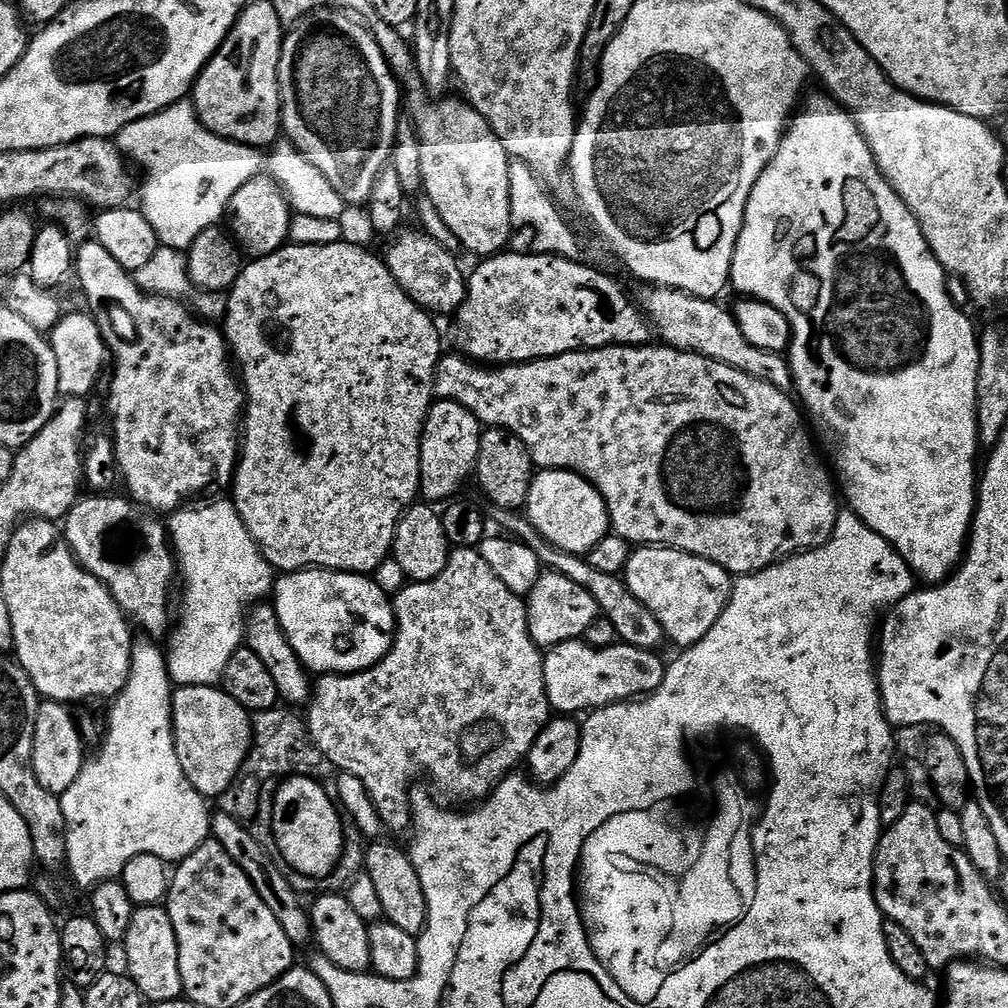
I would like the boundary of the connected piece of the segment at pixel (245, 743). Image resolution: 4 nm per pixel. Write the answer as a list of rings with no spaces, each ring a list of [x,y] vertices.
[[[177,687],[172,694],[172,733],[190,786],[202,797],[219,798],[243,770],[252,749],[252,716],[223,687]]]

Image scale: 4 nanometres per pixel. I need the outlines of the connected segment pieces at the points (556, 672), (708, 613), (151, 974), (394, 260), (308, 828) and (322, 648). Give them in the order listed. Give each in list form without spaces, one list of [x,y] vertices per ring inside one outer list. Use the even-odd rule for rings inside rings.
[[[583,639],[567,640],[547,649],[544,652],[544,681],[549,709],[556,714],[588,714],[608,704],[623,704],[658,690],[666,664],[654,653],[627,642],[596,648]]]
[[[659,546],[637,547],[628,559],[622,579],[628,586],[628,593],[640,603],[640,607],[652,619],[660,623],[660,632],[663,635],[668,635],[680,650],[691,648],[706,634],[710,634],[710,626],[714,626],[714,622],[718,622],[722,610],[726,610],[734,583],[733,577],[725,568],[706,558],[698,558],[689,552],[679,552],[676,548],[661,548]]]
[[[142,904],[133,911],[130,918],[130,930],[126,930],[126,938],[122,942],[124,956],[128,959],[127,975],[132,977],[134,986],[138,986],[145,1001],[159,1006],[162,1002],[179,1000],[184,996],[182,986],[182,970],[178,970],[178,938],[174,934],[174,922],[170,922],[167,907],[160,904]]]
[[[423,230],[415,231],[416,232],[401,231],[399,235],[392,240],[397,239],[389,246],[388,256],[386,255],[386,263],[390,274],[396,279],[398,286],[402,286],[404,293],[407,294],[415,304],[419,304],[425,312],[429,314],[441,312],[442,315],[449,315],[448,317],[451,317],[453,314],[459,312],[460,307],[464,305],[464,299],[468,293],[466,272],[460,269],[459,262],[452,257],[454,255],[449,249],[438,243],[434,238],[428,236]]]
[[[289,776],[279,785],[281,788],[272,800],[272,836],[280,851],[279,859],[289,869],[292,867],[304,876],[330,875],[339,866],[340,855],[344,852],[341,809],[334,803],[330,792],[328,797],[327,790],[320,783],[311,776]]]
[[[323,568],[281,575],[274,584],[274,607],[294,654],[313,673],[361,672],[373,668],[392,649],[396,609],[367,575]]]

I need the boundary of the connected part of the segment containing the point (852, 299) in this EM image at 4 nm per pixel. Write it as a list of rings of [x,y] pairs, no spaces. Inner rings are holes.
[[[823,99],[824,100],[814,101],[805,112],[800,110],[793,115],[790,121],[790,127],[785,131],[784,137],[780,140],[780,145],[774,154],[774,158],[768,163],[766,170],[762,170],[762,174],[758,178],[758,182],[750,194],[748,205],[744,211],[744,225],[740,231],[740,237],[736,243],[734,258],[732,259],[730,284],[733,289],[736,287],[737,290],[741,292],[739,294],[741,297],[760,300],[763,304],[774,306],[774,310],[778,310],[788,319],[788,324],[792,327],[792,341],[788,343],[786,359],[788,362],[788,369],[792,372],[794,392],[798,397],[799,403],[806,409],[807,419],[810,421],[811,427],[814,429],[819,443],[822,445],[822,448],[822,443],[824,443],[824,448],[828,451],[829,457],[827,456],[827,459],[830,461],[831,471],[838,481],[838,488],[842,493],[843,499],[844,496],[848,499],[847,507],[855,512],[858,518],[862,518],[862,522],[866,522],[866,526],[870,526],[870,530],[874,530],[882,538],[886,538],[886,542],[892,544],[896,553],[907,562],[913,573],[915,573],[919,579],[921,576],[921,578],[925,580],[923,582],[925,585],[936,586],[947,580],[948,577],[956,571],[958,565],[963,561],[966,555],[966,545],[970,540],[970,529],[972,527],[976,510],[976,501],[978,499],[978,464],[976,468],[976,448],[978,449],[978,437],[976,434],[976,391],[978,390],[978,366],[980,365],[980,341],[978,339],[978,331],[976,332],[975,326],[972,325],[971,318],[968,317],[962,309],[956,308],[955,302],[952,301],[951,294],[948,293],[947,286],[944,285],[944,280],[946,281],[944,268],[938,262],[936,255],[930,250],[930,246],[926,242],[926,238],[922,234],[918,222],[912,217],[912,211],[910,211],[902,202],[899,194],[888,185],[886,178],[881,174],[880,169],[877,168],[876,159],[872,157],[870,146],[862,138],[862,134],[858,130],[856,123],[852,121],[851,116],[849,116],[843,108],[834,106],[831,99]]]

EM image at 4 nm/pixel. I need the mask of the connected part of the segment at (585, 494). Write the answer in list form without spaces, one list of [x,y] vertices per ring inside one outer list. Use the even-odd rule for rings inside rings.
[[[567,470],[537,471],[527,485],[527,492],[528,509],[526,509],[526,515],[528,521],[532,523],[534,530],[538,530],[538,534],[542,534],[542,538],[546,538],[546,542],[550,542],[558,550],[568,552],[577,558],[584,558],[587,557],[590,550],[594,550],[594,546],[598,546],[598,542],[602,542],[604,536],[609,535],[610,521],[606,502],[600,491],[579,472]]]

